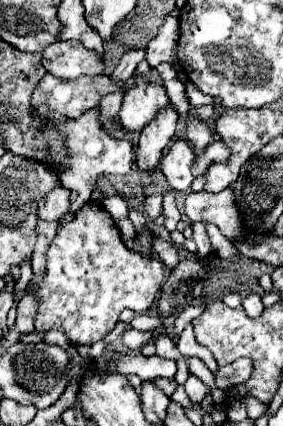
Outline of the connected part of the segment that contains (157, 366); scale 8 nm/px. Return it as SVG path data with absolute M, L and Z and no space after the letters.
M115 354L111 360L107 360L107 368L111 372L119 372L119 374L137 374L141 380L173 378L177 372L177 366L173 360L165 360L159 356L145 358L141 354L137 354L137 356Z

